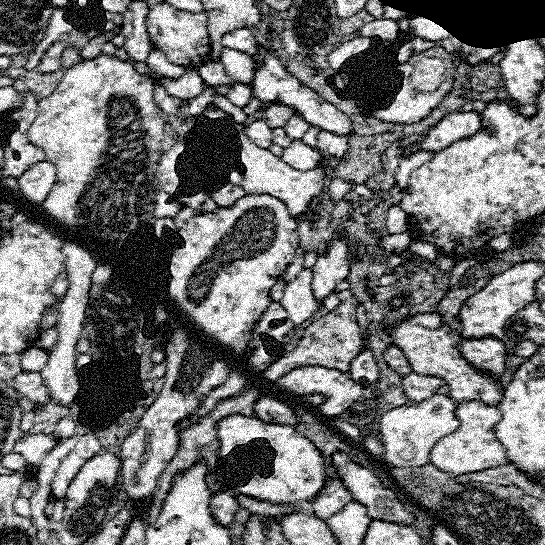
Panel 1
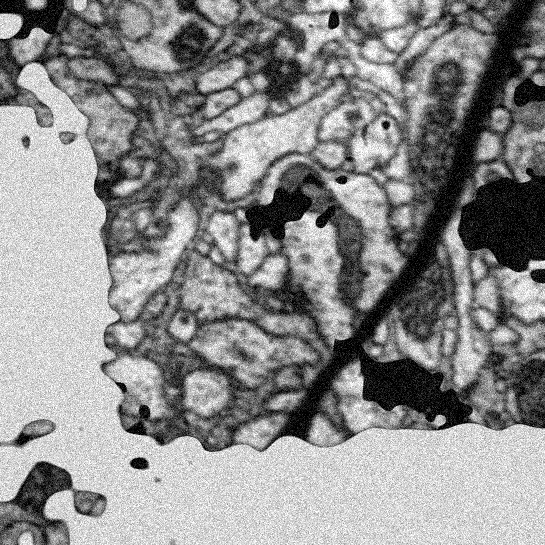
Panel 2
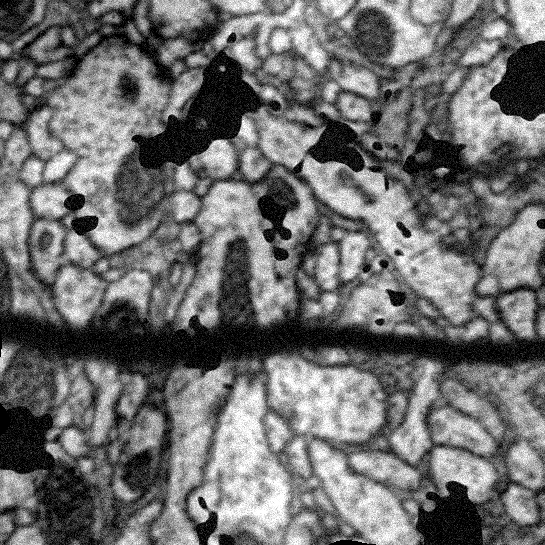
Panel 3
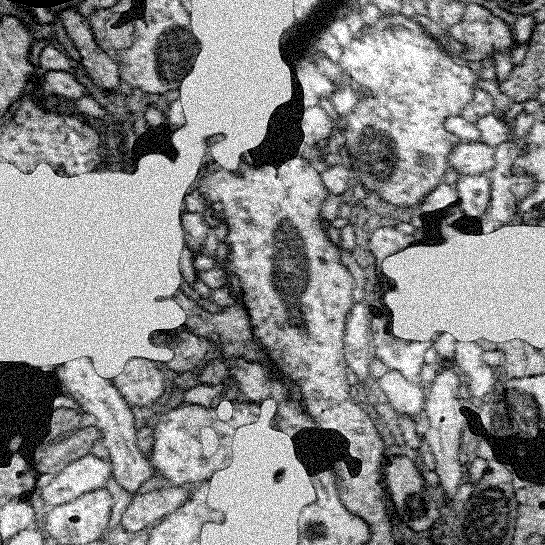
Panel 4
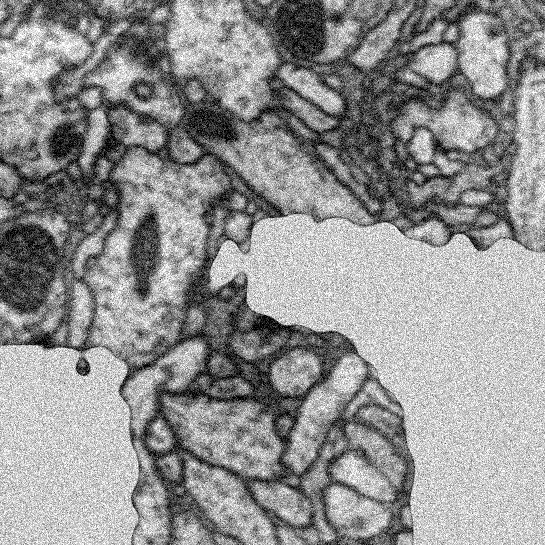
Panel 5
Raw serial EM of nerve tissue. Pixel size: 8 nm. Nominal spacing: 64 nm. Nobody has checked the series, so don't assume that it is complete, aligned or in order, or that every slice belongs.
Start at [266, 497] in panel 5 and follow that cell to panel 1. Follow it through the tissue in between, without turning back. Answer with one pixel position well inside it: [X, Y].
[308, 535]

